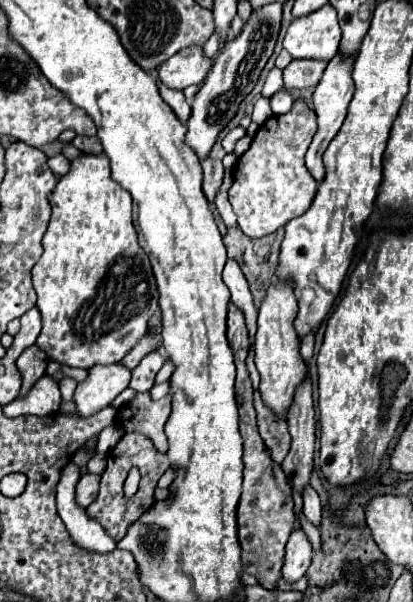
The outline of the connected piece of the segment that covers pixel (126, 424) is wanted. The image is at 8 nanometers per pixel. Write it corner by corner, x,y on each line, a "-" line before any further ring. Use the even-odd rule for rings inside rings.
150,392
136,394
128,404
118,410
118,422
124,432
146,434
160,452
168,452
168,440
164,434
164,424
172,410
172,398
164,396
152,400

